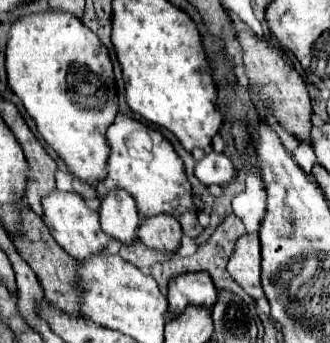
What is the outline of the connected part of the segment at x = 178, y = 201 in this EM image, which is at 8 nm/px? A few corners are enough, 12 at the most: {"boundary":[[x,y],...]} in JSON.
{"boundary":[[121,113],[109,127],[111,189],[141,219],[167,213],[203,227],[183,161],[159,131]]}

